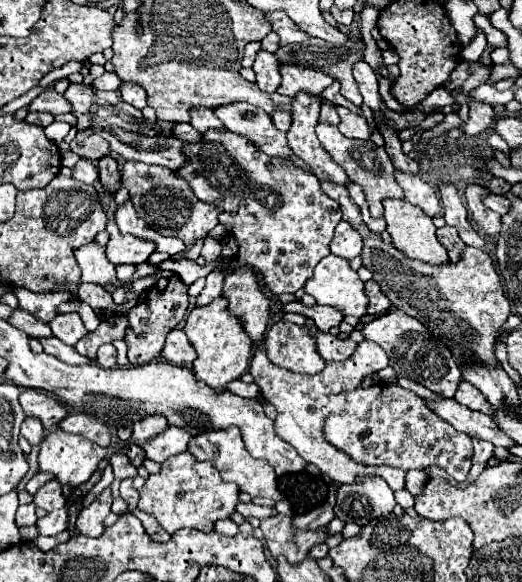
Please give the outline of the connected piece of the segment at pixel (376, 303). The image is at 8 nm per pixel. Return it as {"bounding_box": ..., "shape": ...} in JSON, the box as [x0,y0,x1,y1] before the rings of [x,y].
{"bounding_box":[365,279,391,315],"shape":[[[373,279],[365,283],[365,291],[367,291],[367,297],[369,297],[369,305],[367,305],[369,315],[381,315],[391,307],[391,301],[383,295],[381,287]]]}

